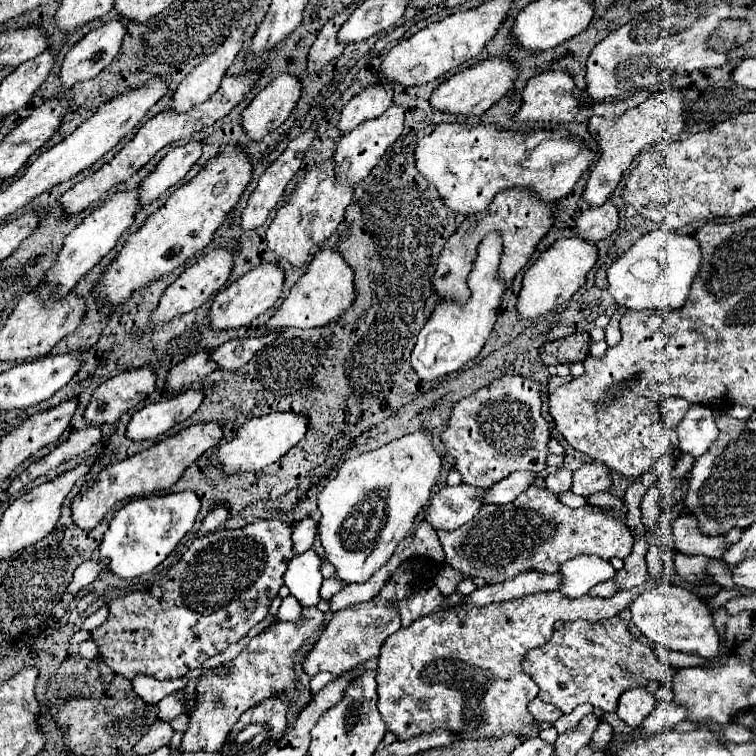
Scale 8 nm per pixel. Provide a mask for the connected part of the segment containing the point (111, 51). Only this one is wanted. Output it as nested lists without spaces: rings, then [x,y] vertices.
[[[112,20],[98,30],[90,30],[64,56],[60,68],[62,88],[96,78],[118,54],[126,20]]]

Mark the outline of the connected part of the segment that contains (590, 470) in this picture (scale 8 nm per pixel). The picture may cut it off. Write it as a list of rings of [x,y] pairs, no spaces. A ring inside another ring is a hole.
[[[584,462],[572,478],[572,492],[580,496],[592,496],[600,492],[610,492],[614,488],[614,480],[610,470],[598,462]]]

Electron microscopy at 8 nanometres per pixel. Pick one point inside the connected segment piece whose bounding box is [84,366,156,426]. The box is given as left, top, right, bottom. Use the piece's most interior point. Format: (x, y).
(121, 393)

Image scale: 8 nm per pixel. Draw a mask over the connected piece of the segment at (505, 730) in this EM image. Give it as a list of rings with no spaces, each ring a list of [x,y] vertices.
[[[661,508],[657,521],[657,526],[660,527],[650,528],[650,530],[648,530],[648,544],[650,544],[650,548],[648,548],[648,554],[646,554],[646,564],[648,564],[648,570],[650,570],[650,576],[652,576],[652,578],[650,578],[646,584],[640,584],[640,586],[636,586],[636,588],[618,590],[618,592],[616,592],[614,596],[610,596],[610,598],[590,598],[590,596],[582,596],[582,598],[578,598],[578,600],[566,600],[560,592],[536,592],[536,594],[530,594],[530,596],[522,596],[522,598],[518,598],[518,600],[494,602],[494,604],[488,604],[488,606],[482,606],[482,608],[448,608],[448,610],[440,610],[440,612],[436,612],[436,614],[430,614],[430,616],[424,616],[424,618],[416,620],[410,628],[400,628],[396,634],[392,634],[392,636],[382,644],[382,648],[380,648],[380,658],[378,658],[378,660],[380,660],[380,662],[378,662],[378,674],[376,674],[376,682],[378,682],[378,710],[380,710],[382,720],[386,722],[388,730],[390,730],[392,734],[396,734],[398,740],[410,740],[410,738],[414,738],[414,736],[420,736],[422,732],[434,732],[434,730],[438,730],[438,728],[446,728],[448,732],[460,736],[462,740],[502,738],[502,736],[506,736],[506,734],[514,734],[514,736],[520,738],[520,740],[528,740],[528,738],[538,736],[542,728],[538,726],[536,718],[534,718],[534,716],[530,714],[530,710],[528,710],[530,702],[538,696],[538,684],[534,684],[534,680],[530,678],[530,674],[526,674],[524,668],[522,668],[522,662],[524,662],[526,654],[528,654],[530,650],[534,650],[534,648],[546,644],[546,642],[552,638],[552,634],[554,634],[554,624],[556,624],[558,620],[578,620],[578,618],[582,618],[582,620],[588,620],[588,622],[598,622],[598,620],[606,620],[606,618],[618,616],[622,610],[626,610],[626,608],[630,606],[630,602],[632,602],[638,594],[642,594],[644,590],[650,590],[650,588],[658,586],[660,580],[662,580],[662,578],[660,578],[660,576],[662,576],[662,562],[660,562],[660,548],[654,544],[654,540],[656,540],[654,534],[671,534],[671,525],[674,519],[675,515],[671,510]]]

